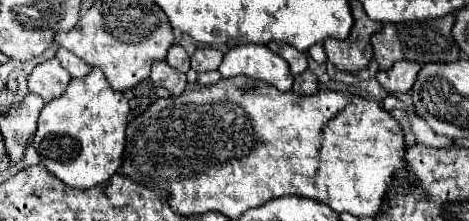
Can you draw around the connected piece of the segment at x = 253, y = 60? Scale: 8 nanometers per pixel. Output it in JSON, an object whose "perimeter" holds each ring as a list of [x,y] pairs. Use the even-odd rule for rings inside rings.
{"perimeter":[[[237,45],[233,47],[219,65],[223,77],[245,75],[251,79],[261,79],[277,87],[279,91],[291,91],[293,75],[287,63],[267,49],[267,45]]]}

